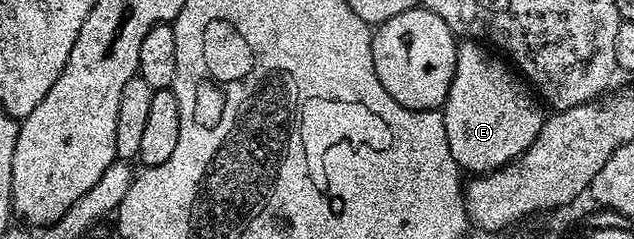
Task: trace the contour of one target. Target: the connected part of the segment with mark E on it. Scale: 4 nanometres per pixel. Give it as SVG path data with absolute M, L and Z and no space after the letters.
M476 40L461 41L456 47L454 80L442 107L450 156L461 171L476 176L514 161L534 144L542 128L546 114L539 105L529 83L499 53Z

